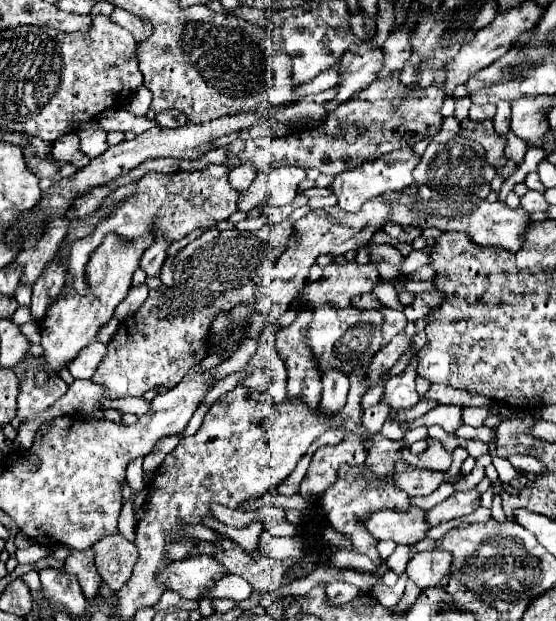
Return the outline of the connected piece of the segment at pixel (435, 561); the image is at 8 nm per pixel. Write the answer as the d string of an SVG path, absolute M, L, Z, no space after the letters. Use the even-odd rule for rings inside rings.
M433 550L433 552L419 552L415 554L406 567L409 580L415 582L421 590L429 586L439 586L439 582L449 576L451 566L451 554Z

